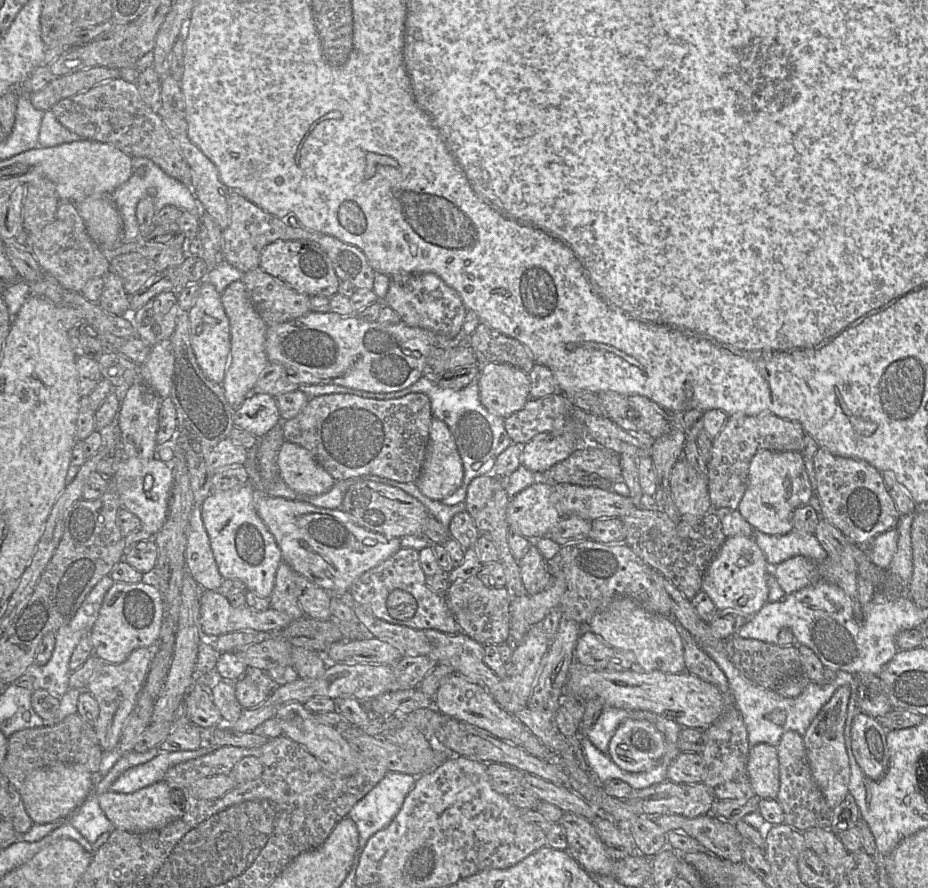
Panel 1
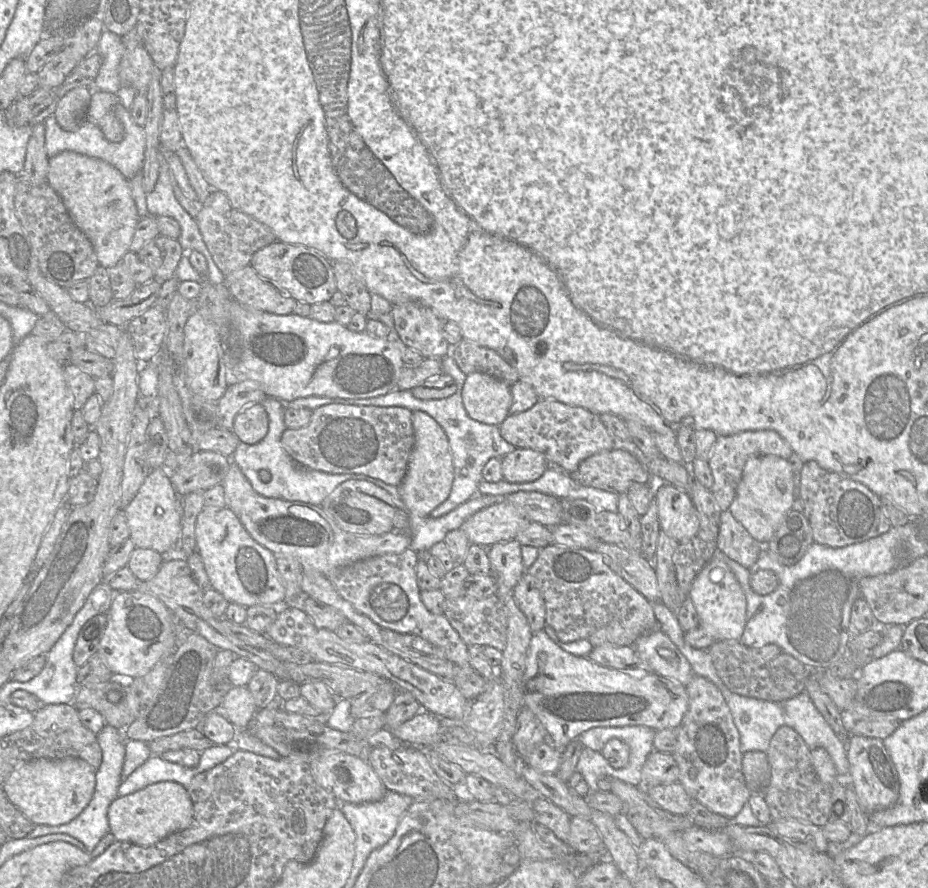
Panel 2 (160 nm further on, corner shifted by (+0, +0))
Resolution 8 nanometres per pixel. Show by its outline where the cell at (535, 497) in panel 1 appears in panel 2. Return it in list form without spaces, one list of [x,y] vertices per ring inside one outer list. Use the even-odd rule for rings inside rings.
[[[503,501],[476,512],[460,527],[471,544],[484,548],[515,539],[531,522],[509,502]]]

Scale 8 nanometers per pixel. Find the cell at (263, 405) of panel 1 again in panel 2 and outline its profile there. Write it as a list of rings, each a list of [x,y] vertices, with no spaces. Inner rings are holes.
[[[254,403],[242,409],[235,417],[232,429],[240,442],[250,445],[264,439],[268,430],[268,415],[261,403]]]

